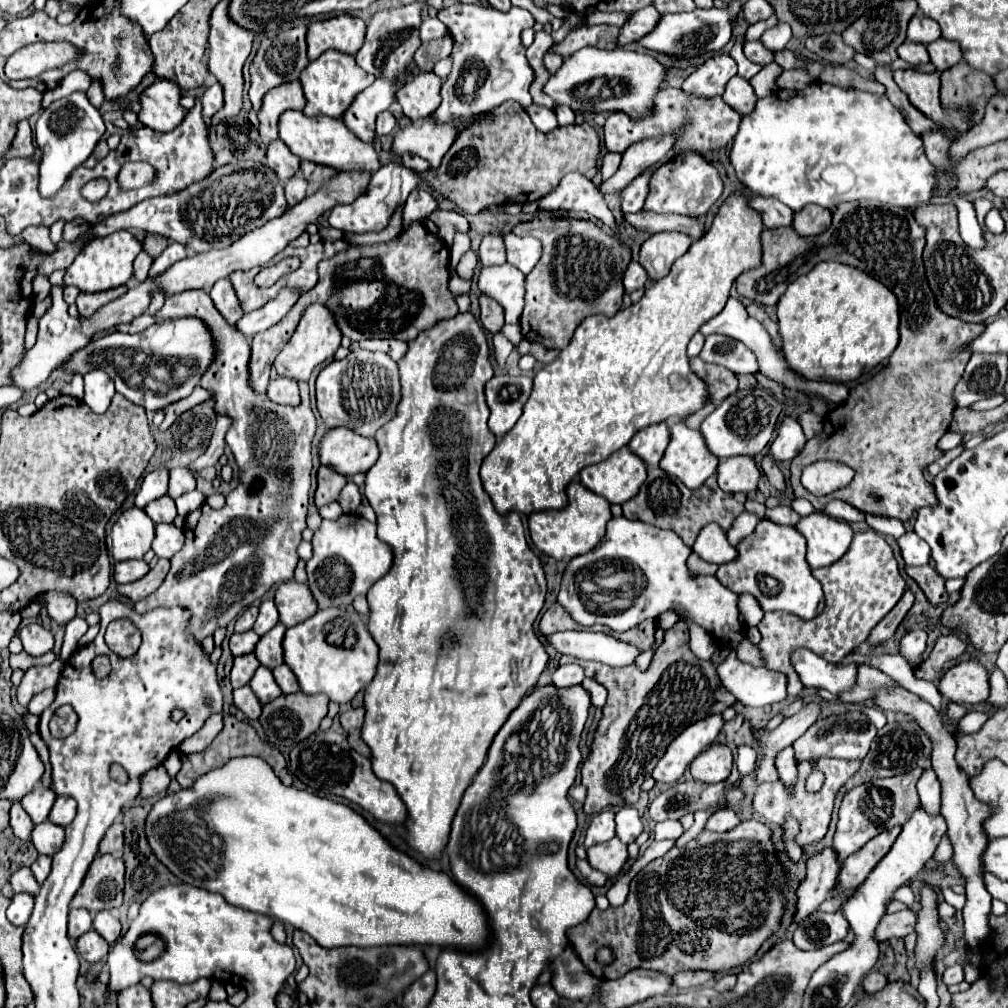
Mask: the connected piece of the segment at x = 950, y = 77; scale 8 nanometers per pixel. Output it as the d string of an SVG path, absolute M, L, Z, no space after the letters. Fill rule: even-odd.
M961 62L941 73L941 100L945 106L975 106L975 122L981 122L987 98L997 92L989 74Z

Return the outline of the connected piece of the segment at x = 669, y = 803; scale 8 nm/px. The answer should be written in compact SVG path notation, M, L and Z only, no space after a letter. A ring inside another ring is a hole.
M685 780L671 786L667 792L659 794L649 806L649 816L655 822L679 820L687 812L703 810L715 806L723 796L729 798L729 808L739 804L743 798L741 788L727 792L727 782L723 784L703 784L697 780Z

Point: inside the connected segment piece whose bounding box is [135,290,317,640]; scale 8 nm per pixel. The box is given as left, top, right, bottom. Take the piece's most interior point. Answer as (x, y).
(260, 527)

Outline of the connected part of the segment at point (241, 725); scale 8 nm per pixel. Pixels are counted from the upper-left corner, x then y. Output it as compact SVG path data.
M227 714L227 716L223 718L223 730L215 736L215 740L213 740L203 752L197 752L197 754L191 754L191 756L181 756L183 768L181 768L179 774L177 774L177 782L181 784L181 788L191 788L191 784L193 784L193 780L197 780L197 776L201 776L201 774L205 774L205 772L209 772L209 770L213 770L213 768L219 768L219 766L227 764L231 758L251 756L251 754L253 754L253 756L259 756L259 758L263 758L267 764L271 764L273 772L281 778L281 782L283 782L285 786L291 786L291 774L289 774L289 770L287 770L287 762L285 762L283 754L281 754L277 748L273 748L273 746L269 746L267 742L263 742L263 740L257 736L257 732L253 730L253 726L249 726L247 722L237 720L237 718L231 716L231 714Z

